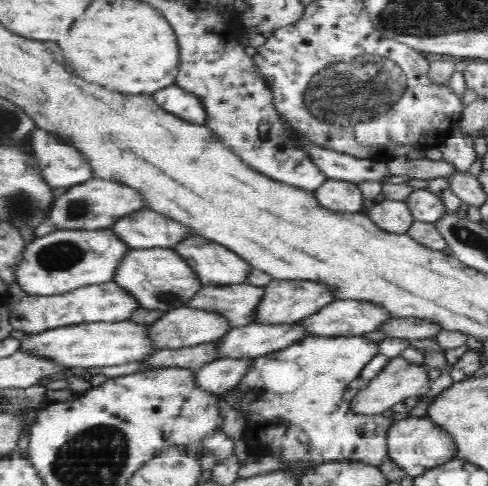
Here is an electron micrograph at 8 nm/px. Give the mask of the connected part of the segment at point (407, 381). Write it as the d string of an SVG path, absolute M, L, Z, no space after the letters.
M393 359L389 364L374 378L361 388L355 397L348 402L351 413L359 416L373 416L382 414L386 409L390 409L394 403L401 401L404 397L413 394L429 393L431 383L427 378L428 369L415 366L400 359Z

